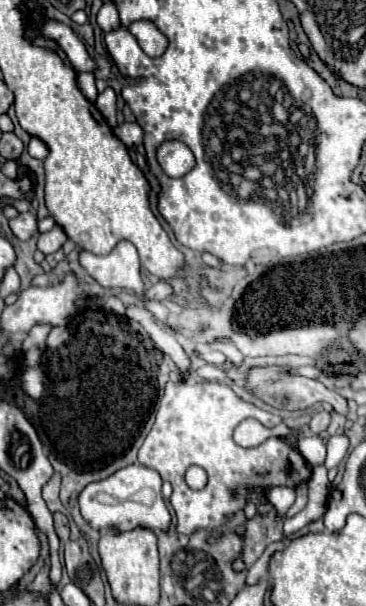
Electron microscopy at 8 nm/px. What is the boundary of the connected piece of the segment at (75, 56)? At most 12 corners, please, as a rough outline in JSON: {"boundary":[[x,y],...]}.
{"boundary":[[47,20],[41,28],[61,44],[77,72],[95,72],[95,60],[67,24]]}

